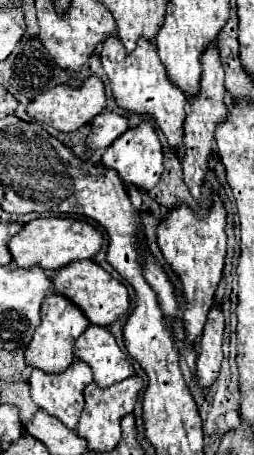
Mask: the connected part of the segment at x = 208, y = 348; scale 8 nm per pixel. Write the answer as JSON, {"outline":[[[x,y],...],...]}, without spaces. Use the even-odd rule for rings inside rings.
{"outline":[[[214,303],[212,309],[208,311],[208,321],[200,337],[200,355],[196,363],[196,377],[204,389],[212,385],[212,381],[218,377],[218,371],[220,371],[224,327],[226,327],[226,321],[224,321],[222,305]]]}

